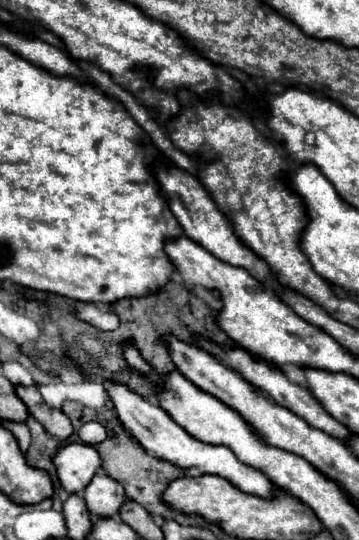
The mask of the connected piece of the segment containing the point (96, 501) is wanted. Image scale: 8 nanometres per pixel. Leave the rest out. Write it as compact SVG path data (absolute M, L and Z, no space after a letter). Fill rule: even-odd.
M98 473L86 487L84 501L94 517L114 517L118 515L120 507L128 503L128 495L118 481L104 473Z

